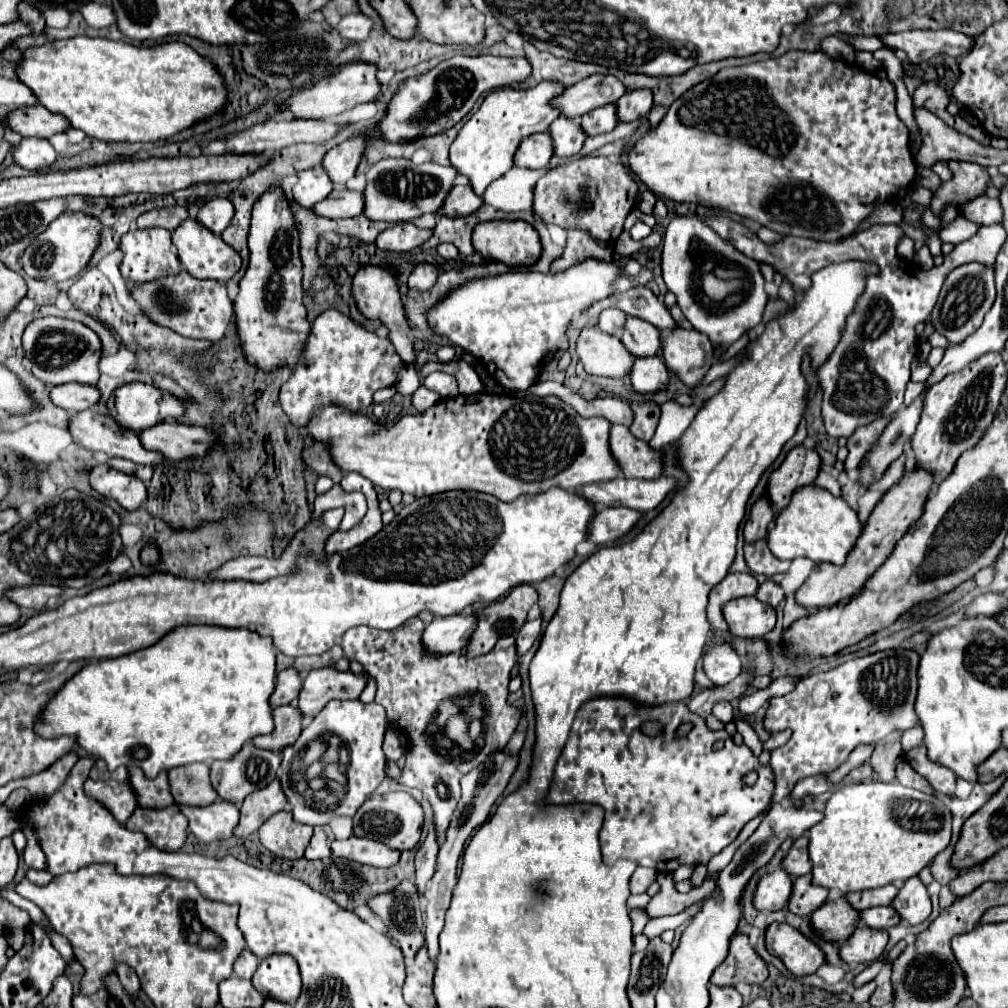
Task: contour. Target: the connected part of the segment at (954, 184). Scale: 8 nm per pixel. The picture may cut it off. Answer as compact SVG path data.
M950 161L948 167L952 171L952 179L942 181L930 201L930 209L938 219L946 205L960 207L976 197L982 197L990 181L988 171L982 165L974 165L966 161Z

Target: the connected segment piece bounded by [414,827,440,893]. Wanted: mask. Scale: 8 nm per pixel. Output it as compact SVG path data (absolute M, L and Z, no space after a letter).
M430 827L426 841L418 847L416 857L414 857L414 865L416 865L416 885L418 885L420 893L424 891L424 883L426 883L426 881L432 877L432 873L434 873L438 847L440 847L440 841L436 839L434 827Z

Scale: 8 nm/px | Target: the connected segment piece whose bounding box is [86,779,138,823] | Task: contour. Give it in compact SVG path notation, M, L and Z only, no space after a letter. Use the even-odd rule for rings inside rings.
M114 779L110 781L86 781L86 793L94 797L96 801L104 803L114 817L118 817L120 823L126 823L128 817L138 807L138 801L134 797L134 789L130 789L130 783L118 783Z

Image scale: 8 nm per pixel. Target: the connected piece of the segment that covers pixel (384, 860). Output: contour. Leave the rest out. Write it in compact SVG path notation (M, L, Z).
M354 835L346 841L332 841L332 853L334 857L344 857L372 867L392 867L400 861L398 849L390 849L380 841Z

